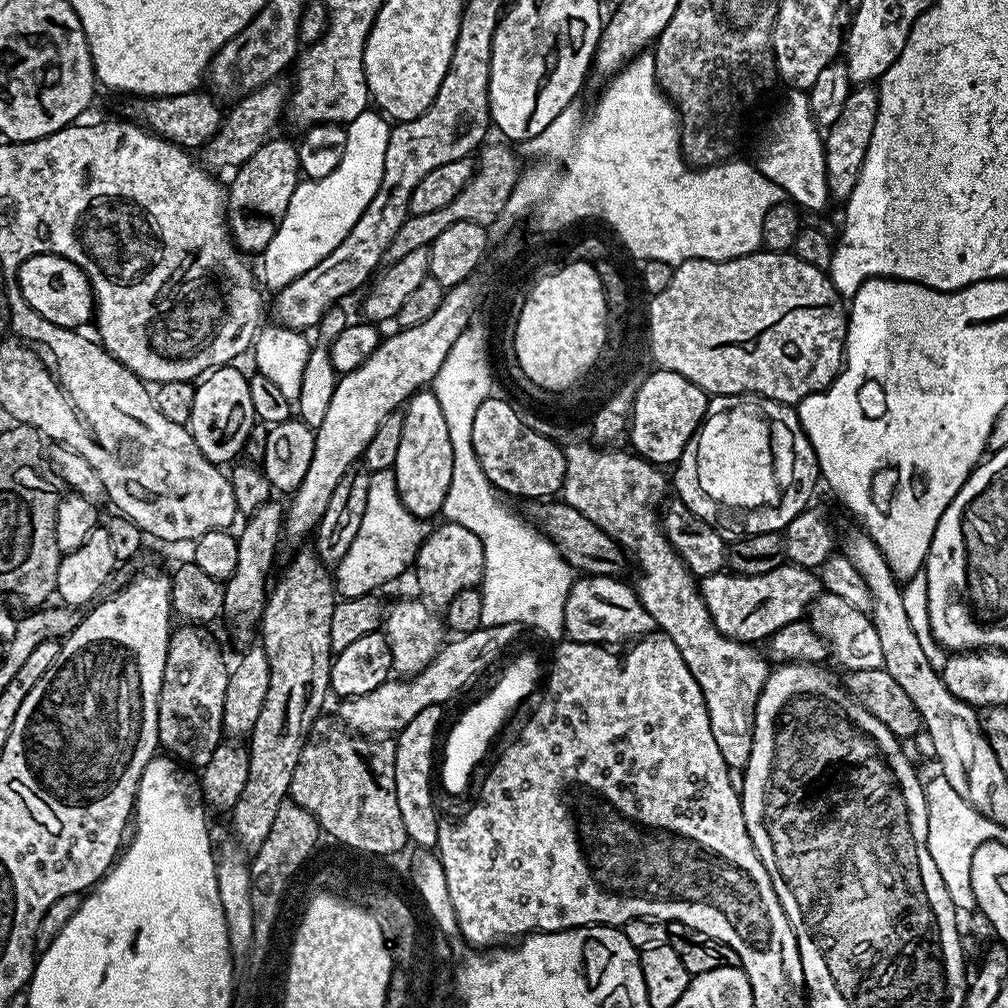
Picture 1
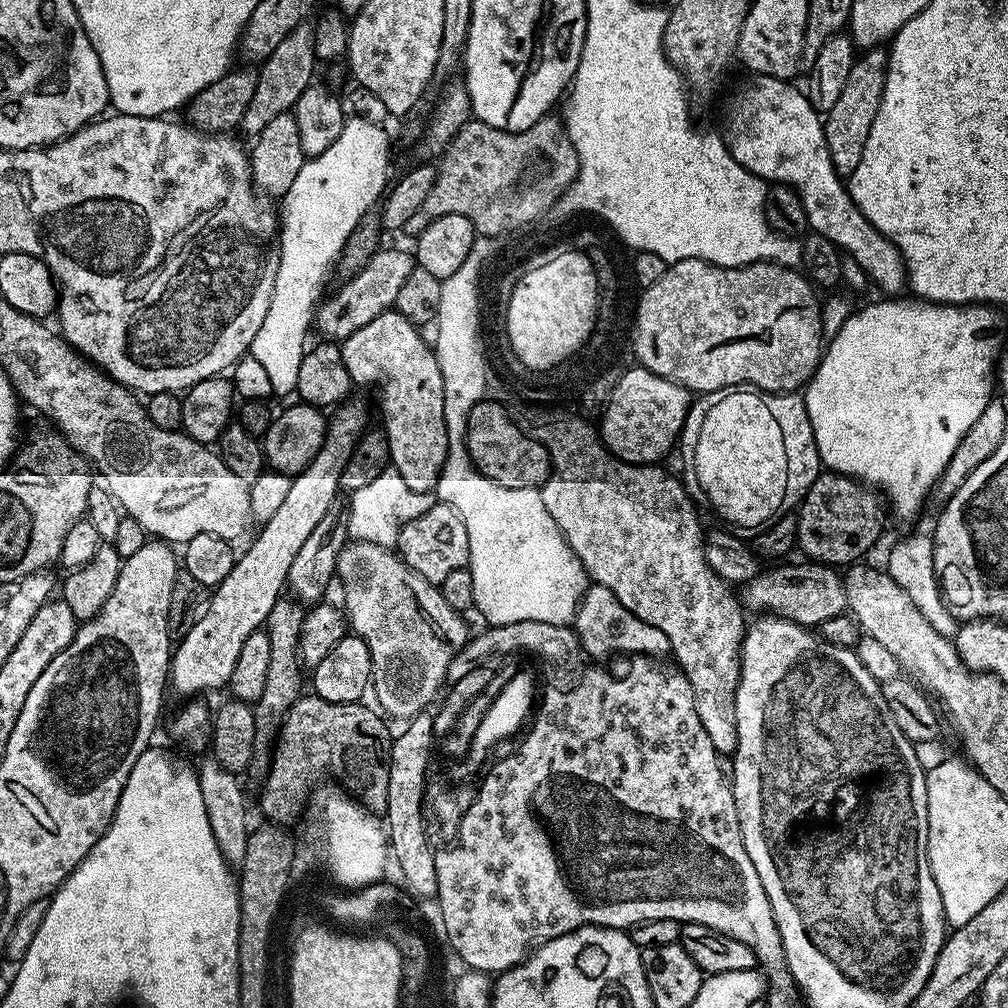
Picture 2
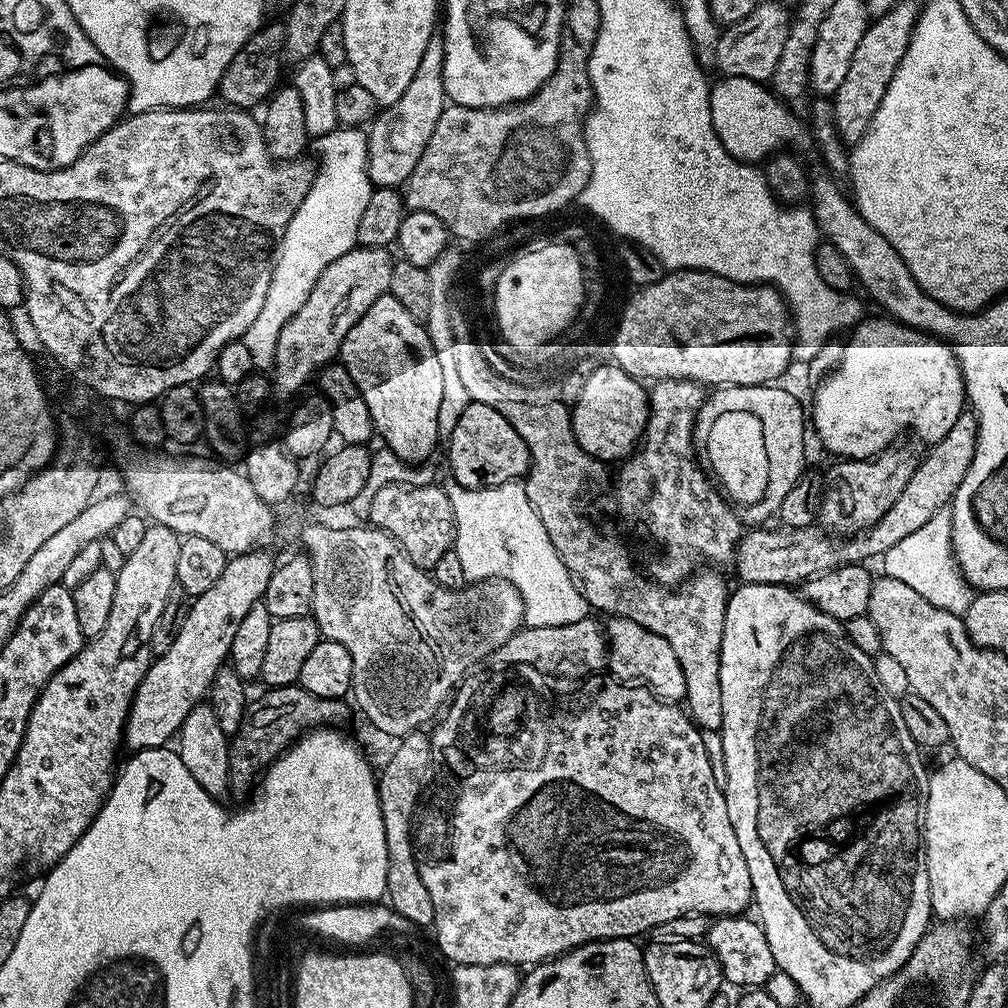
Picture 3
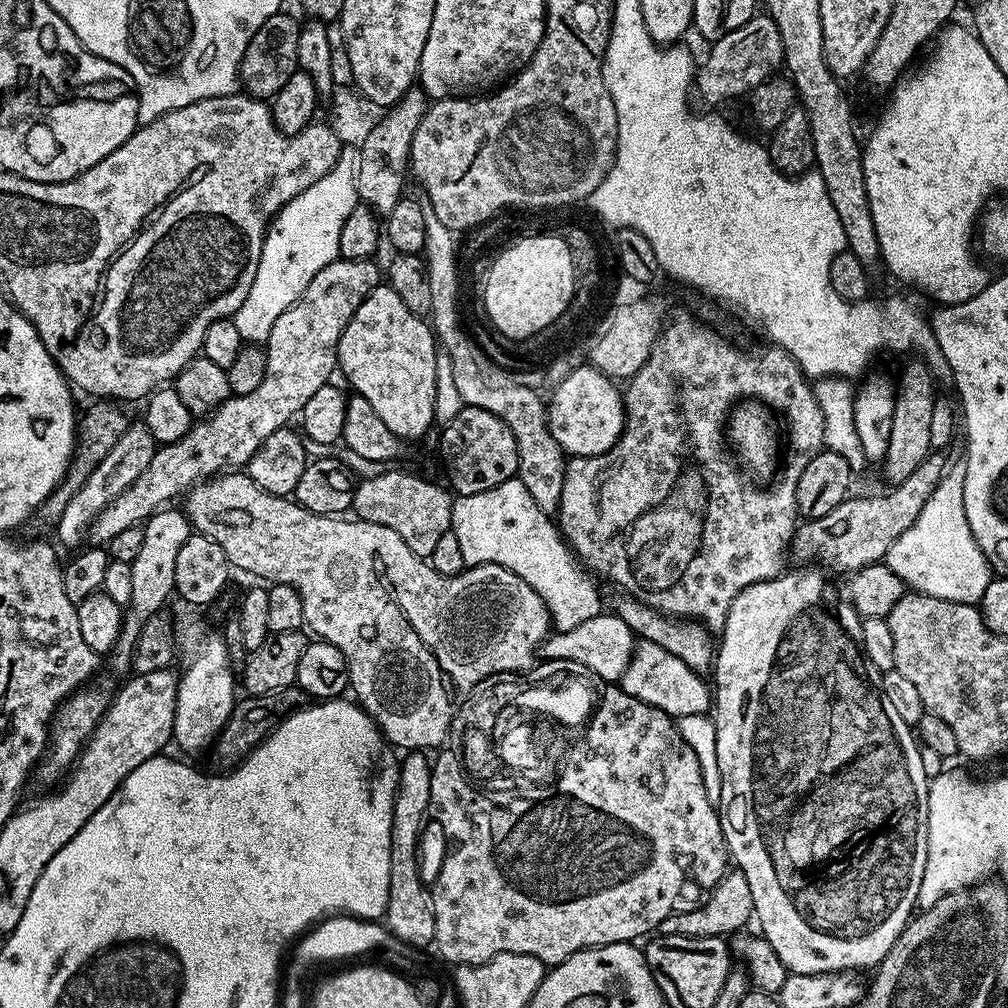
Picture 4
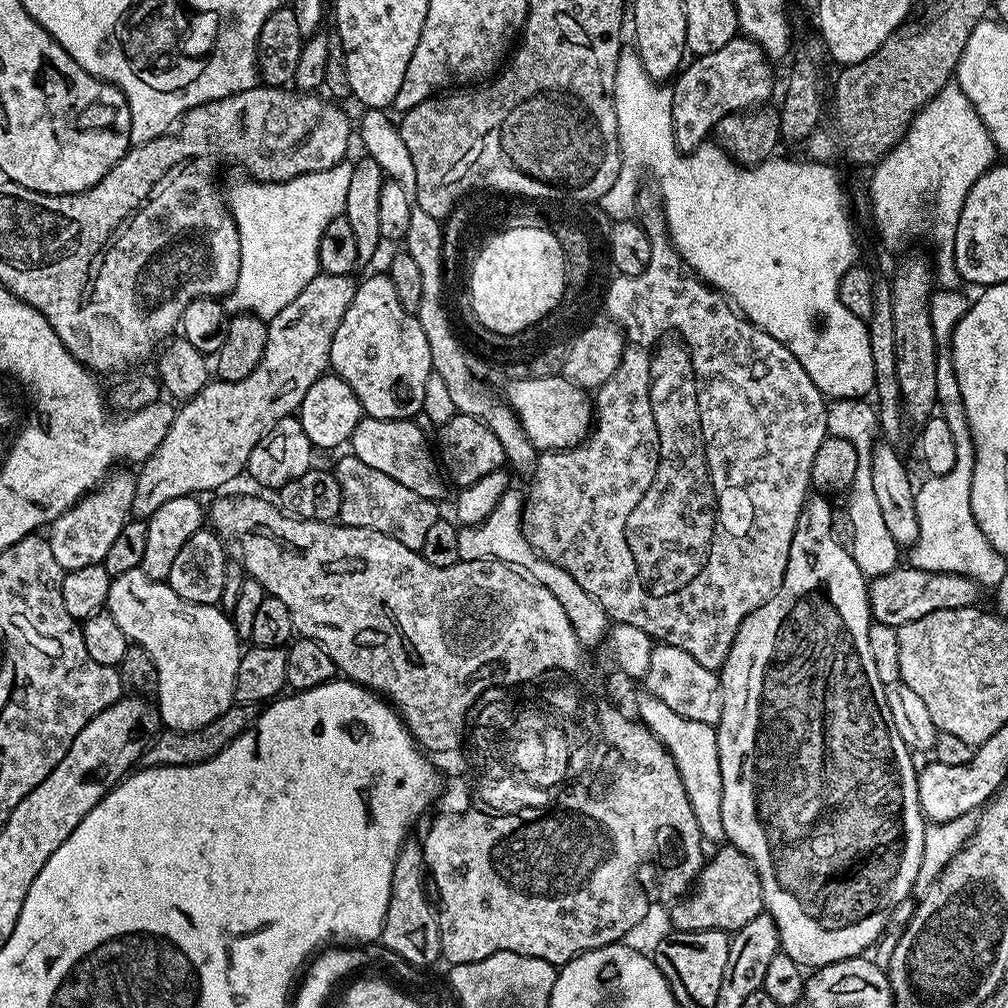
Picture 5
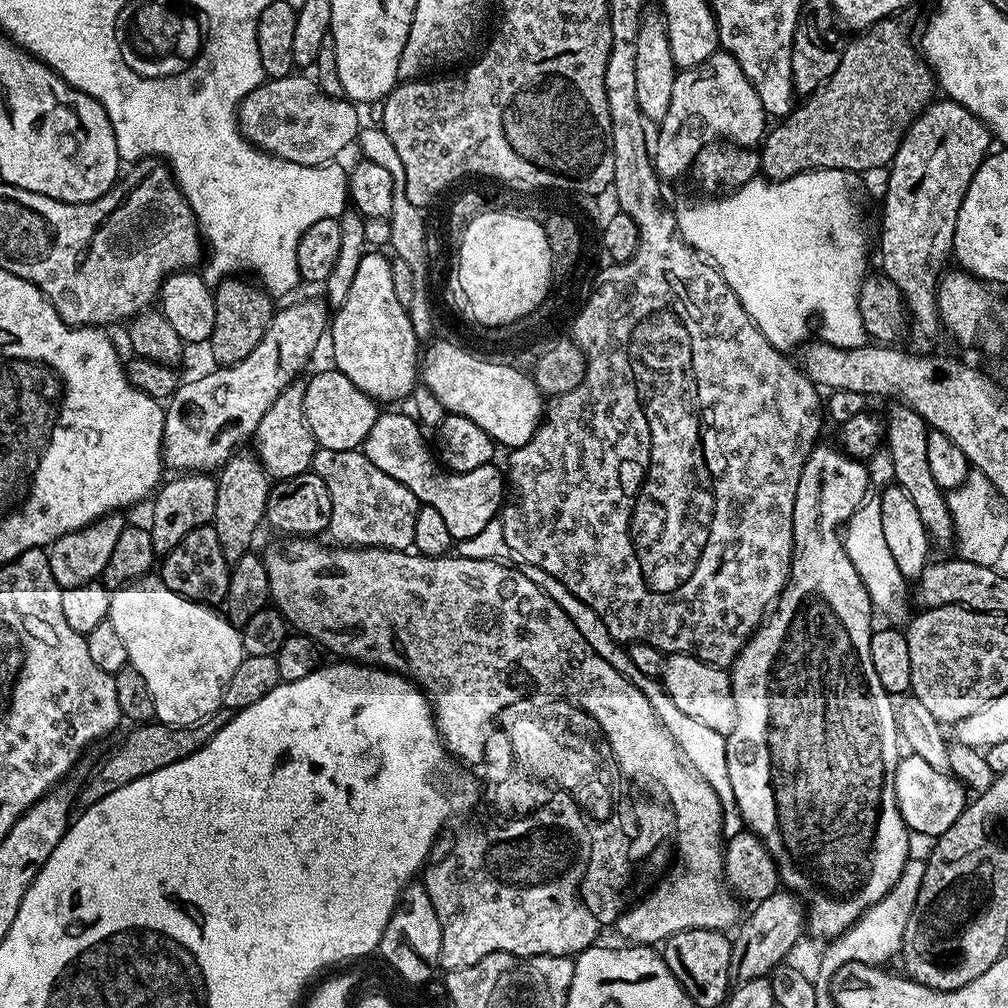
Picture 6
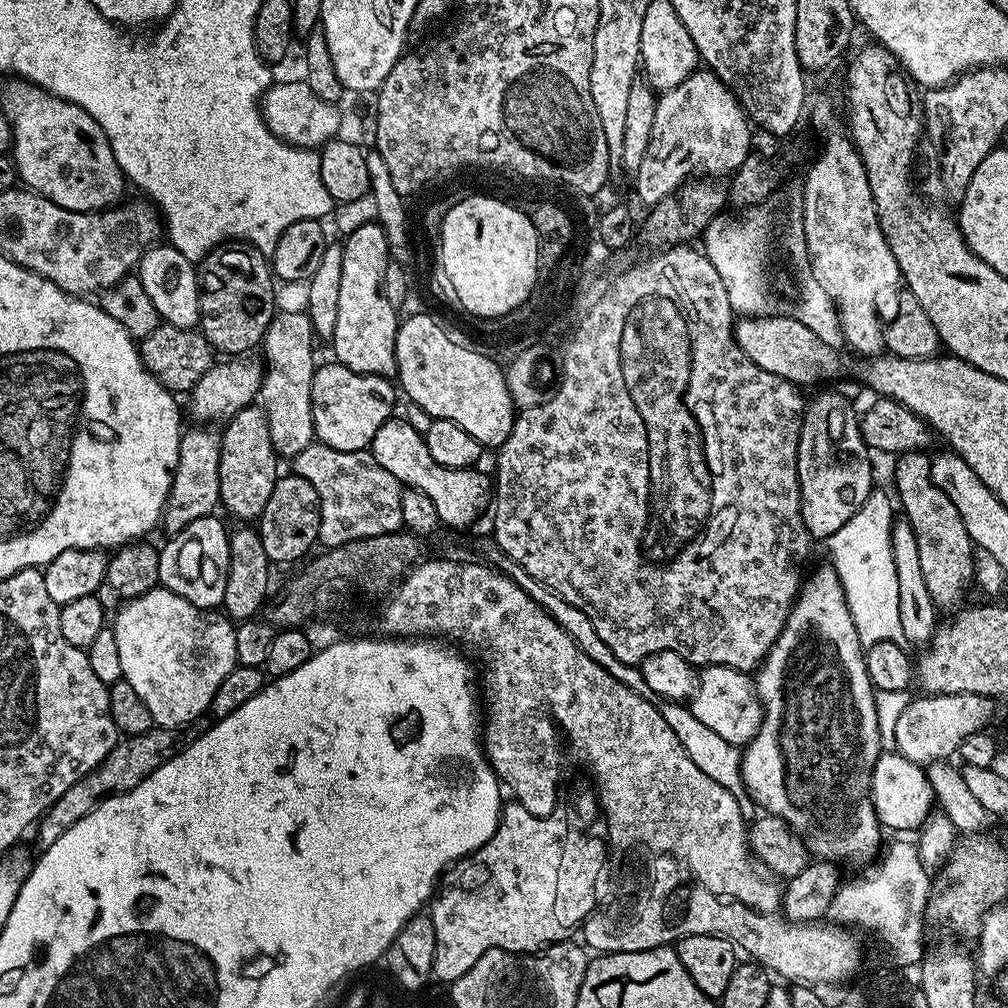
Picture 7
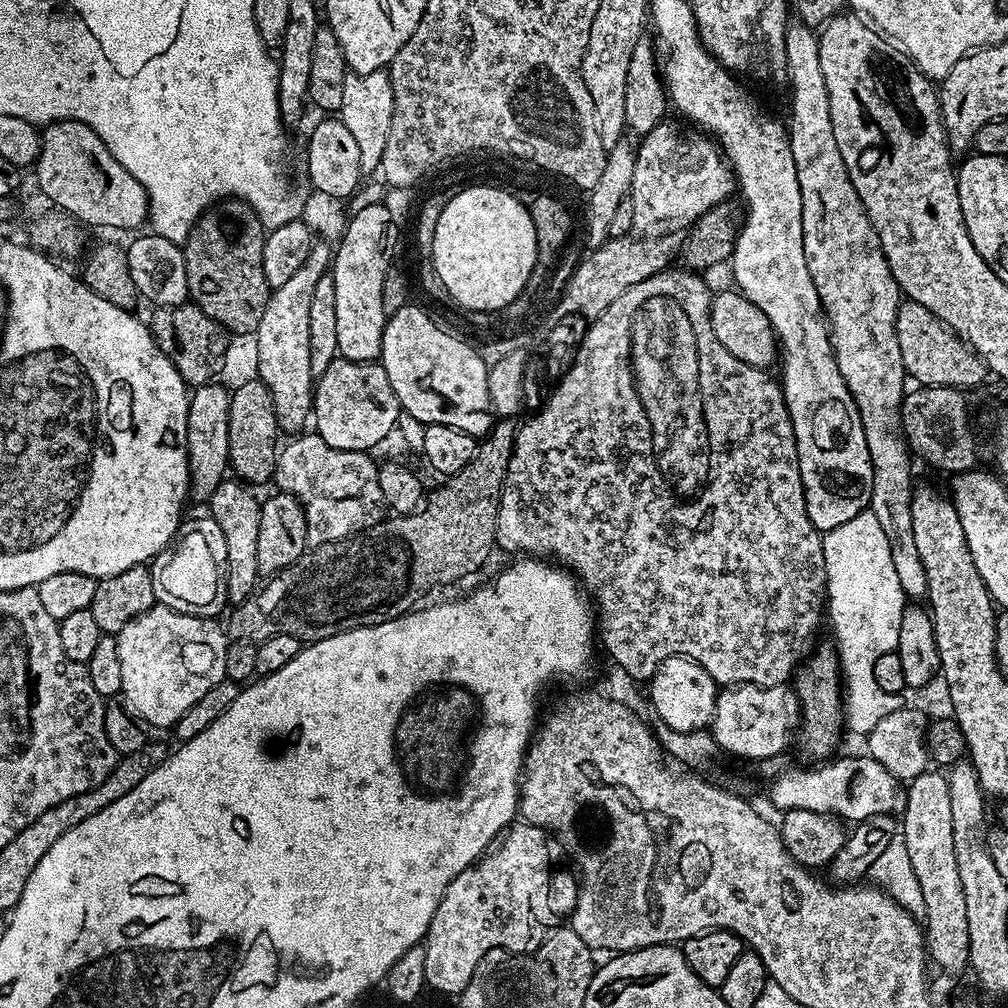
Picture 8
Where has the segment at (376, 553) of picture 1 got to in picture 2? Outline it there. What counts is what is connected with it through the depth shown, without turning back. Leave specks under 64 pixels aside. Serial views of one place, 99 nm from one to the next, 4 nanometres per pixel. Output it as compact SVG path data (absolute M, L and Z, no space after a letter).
M385 468L374 482L362 486L362 490L351 493L348 504L348 516L346 515L346 527L348 535L353 541L365 540L371 544L395 545L400 536L400 528L407 520L417 520L426 510L430 510L434 503L432 492L415 492L406 486L402 474L398 474L395 468Z

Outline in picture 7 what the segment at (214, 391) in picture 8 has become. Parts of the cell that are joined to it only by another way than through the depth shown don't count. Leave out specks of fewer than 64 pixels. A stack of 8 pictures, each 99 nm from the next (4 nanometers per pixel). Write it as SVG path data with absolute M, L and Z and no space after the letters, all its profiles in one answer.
M192 426L180 438L178 466L170 486L170 494L164 503L162 528L168 534L186 530L190 522L213 515L221 507L218 462L220 461L220 432L212 426Z

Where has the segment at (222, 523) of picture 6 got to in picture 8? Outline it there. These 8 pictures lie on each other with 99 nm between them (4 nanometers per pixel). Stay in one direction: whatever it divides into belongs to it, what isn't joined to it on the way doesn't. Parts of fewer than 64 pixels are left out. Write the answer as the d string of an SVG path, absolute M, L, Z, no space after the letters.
M259 379L243 384L243 386L232 390L231 394L230 454L228 455L231 471L249 486L264 484L267 480L269 483L276 474L276 458L278 455L278 443L276 444L276 439L281 439L282 436L280 423L274 410L274 398L270 394L270 390Z

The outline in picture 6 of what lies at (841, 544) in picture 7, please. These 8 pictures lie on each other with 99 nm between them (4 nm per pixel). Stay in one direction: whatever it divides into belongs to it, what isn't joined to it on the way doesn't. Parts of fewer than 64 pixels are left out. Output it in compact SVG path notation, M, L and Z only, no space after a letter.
M865 502L857 508L843 529L842 543L850 562L854 562L854 570L858 570L858 578L862 578L866 586L873 607L879 613L881 611L886 617L892 619L889 621L893 623L905 621L909 615L904 598L906 581L898 570L898 565L894 563L889 548L886 547L886 537L882 531L882 510L879 503Z

